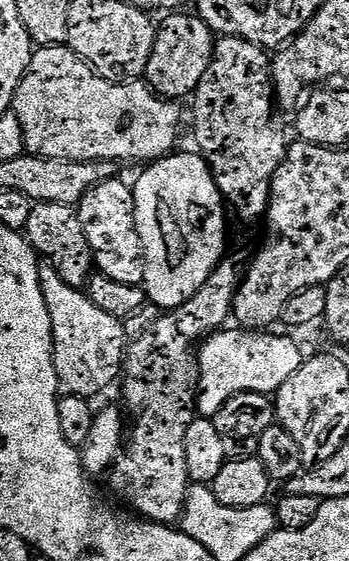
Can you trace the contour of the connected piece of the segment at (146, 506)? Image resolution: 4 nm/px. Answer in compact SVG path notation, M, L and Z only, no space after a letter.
M223 261L223 262L219 263L218 267L214 270L214 272L212 272L212 274L210 274L209 281L207 283L205 283L204 285L200 285L200 289L198 290L198 292L196 292L195 295L193 295L192 298L190 298L187 303L185 303L184 305L180 305L179 307L167 310L152 325L148 325L148 329L144 329L144 333L140 333L139 335L133 336L132 342L126 348L126 354L124 356L124 378L121 380L121 383L123 382L122 383L122 399L124 402L126 402L127 408L125 407L125 410L128 412L128 415L129 415L128 410L130 410L130 415L132 418L134 418L134 424L132 424L132 423L129 424L128 438L125 440L125 443L124 443L124 453L122 453L118 457L118 459L115 460L114 466L112 468L110 468L110 470L108 472L108 479L110 479L111 489L114 490L115 493L118 494L119 497L122 498L123 501L126 502L127 505L130 506L132 510L134 510L131 512L137 513L139 516L141 516L141 518L143 520L146 520L146 521L149 521L152 523L164 523L167 525L174 525L174 524L177 524L179 522L179 520L181 520L181 518L182 518L182 510L184 509L184 505L186 504L186 488L191 486L190 474L188 473L188 461L184 457L184 436L188 433L188 425L192 425L192 421L196 418L196 355L195 355L194 350L195 350L196 345L201 344L203 342L203 340L206 339L207 336L213 335L213 333L223 330L223 328L225 328L227 326L228 320L231 318L232 312L234 310L234 295L236 292L238 292L239 282L240 282L240 267L239 267L239 271L238 271L238 267L234 263L229 263L229 261Z

